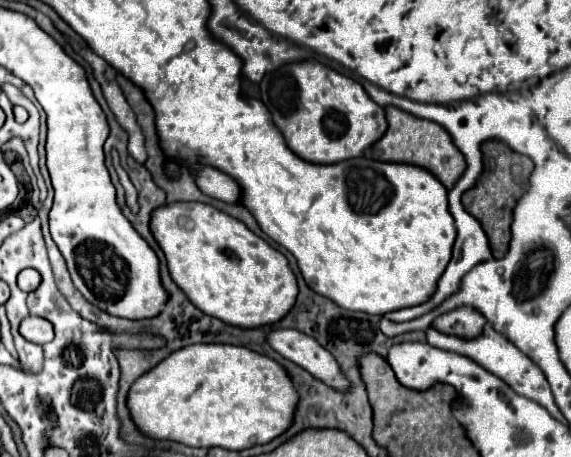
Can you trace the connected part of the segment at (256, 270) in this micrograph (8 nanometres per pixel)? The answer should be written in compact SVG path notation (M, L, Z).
M174 202L152 214L152 234L166 254L172 280L204 314L238 328L260 328L280 322L298 296L288 260L240 220L200 202Z

